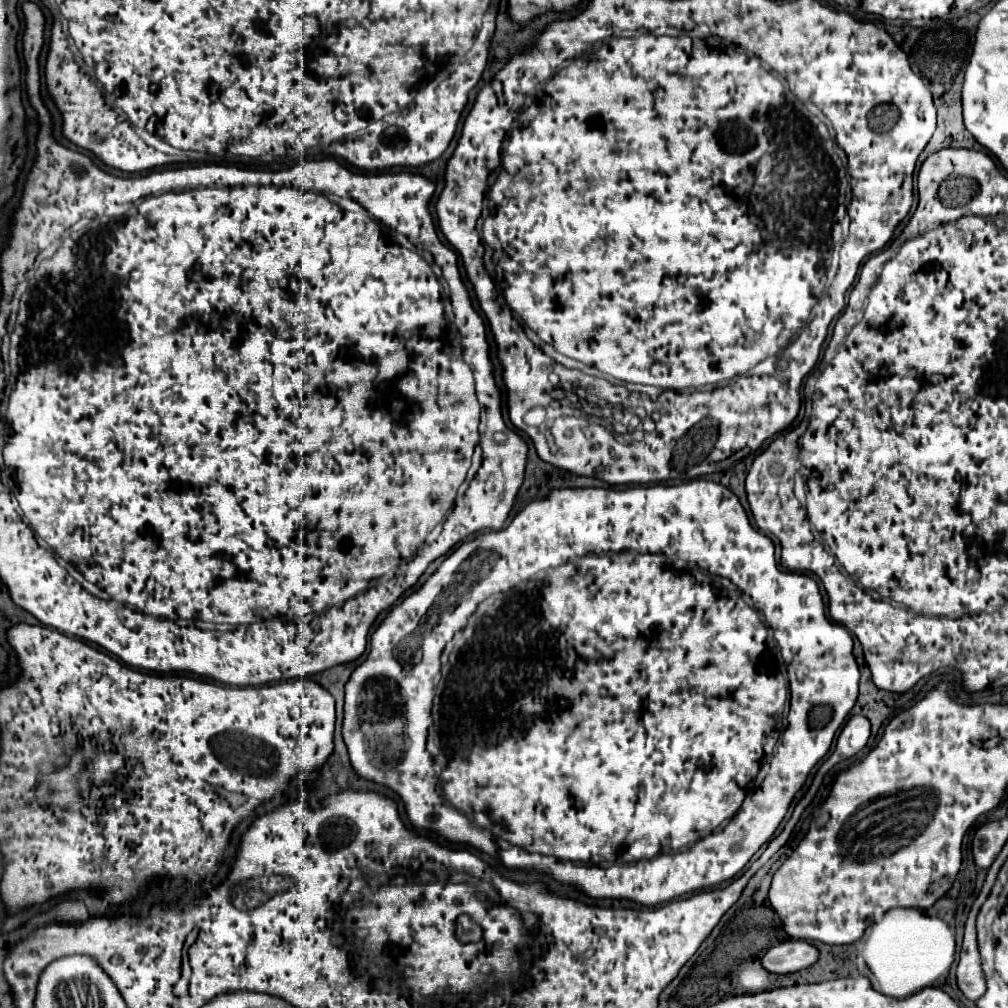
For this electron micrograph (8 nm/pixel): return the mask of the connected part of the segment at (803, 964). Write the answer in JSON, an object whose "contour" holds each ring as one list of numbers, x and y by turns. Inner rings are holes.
{"contour":[[788,940,778,946,768,948,762,956,762,968,772,974,790,974,802,968,808,968,816,962,818,950,804,940]]}

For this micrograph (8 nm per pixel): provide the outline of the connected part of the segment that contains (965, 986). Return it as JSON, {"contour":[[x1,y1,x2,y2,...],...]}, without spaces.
{"contour":[[974,904,968,914,966,928,964,928,964,944,956,968,956,984,968,1000,978,1000,986,992,986,982,980,968,978,948,976,948,976,928,974,928,976,912,978,912,978,904]]}

